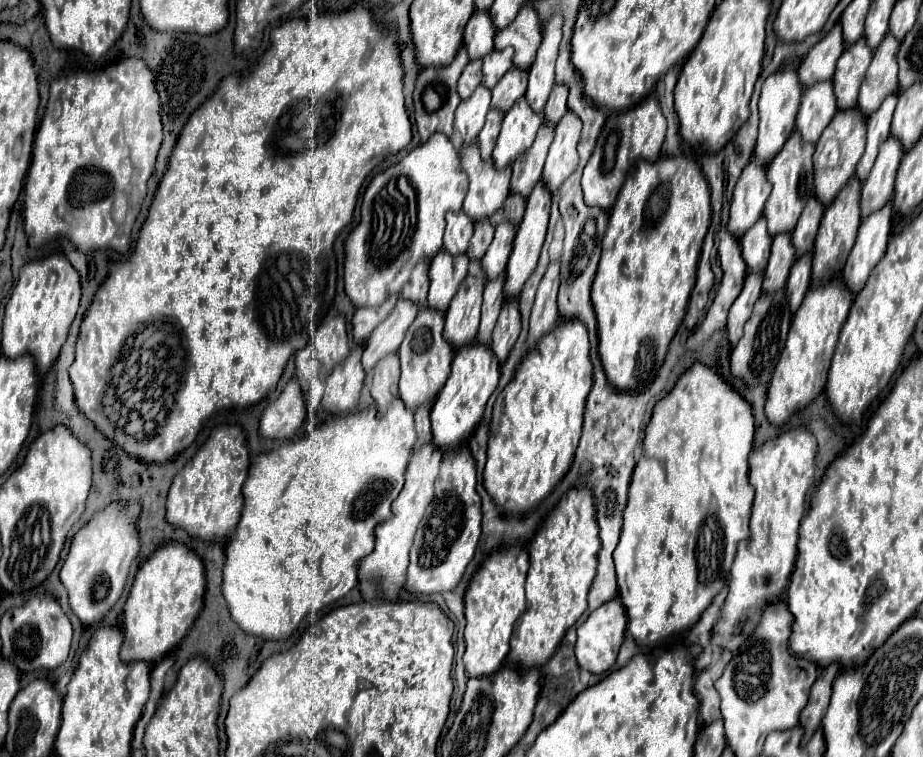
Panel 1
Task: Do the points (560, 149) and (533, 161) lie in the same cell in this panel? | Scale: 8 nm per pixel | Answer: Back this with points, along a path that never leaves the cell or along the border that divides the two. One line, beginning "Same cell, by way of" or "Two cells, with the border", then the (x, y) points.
Two cells, with the border (542, 180), (542, 174), (546, 163), (546, 158), (551, 143), (554, 139), (555, 126)

